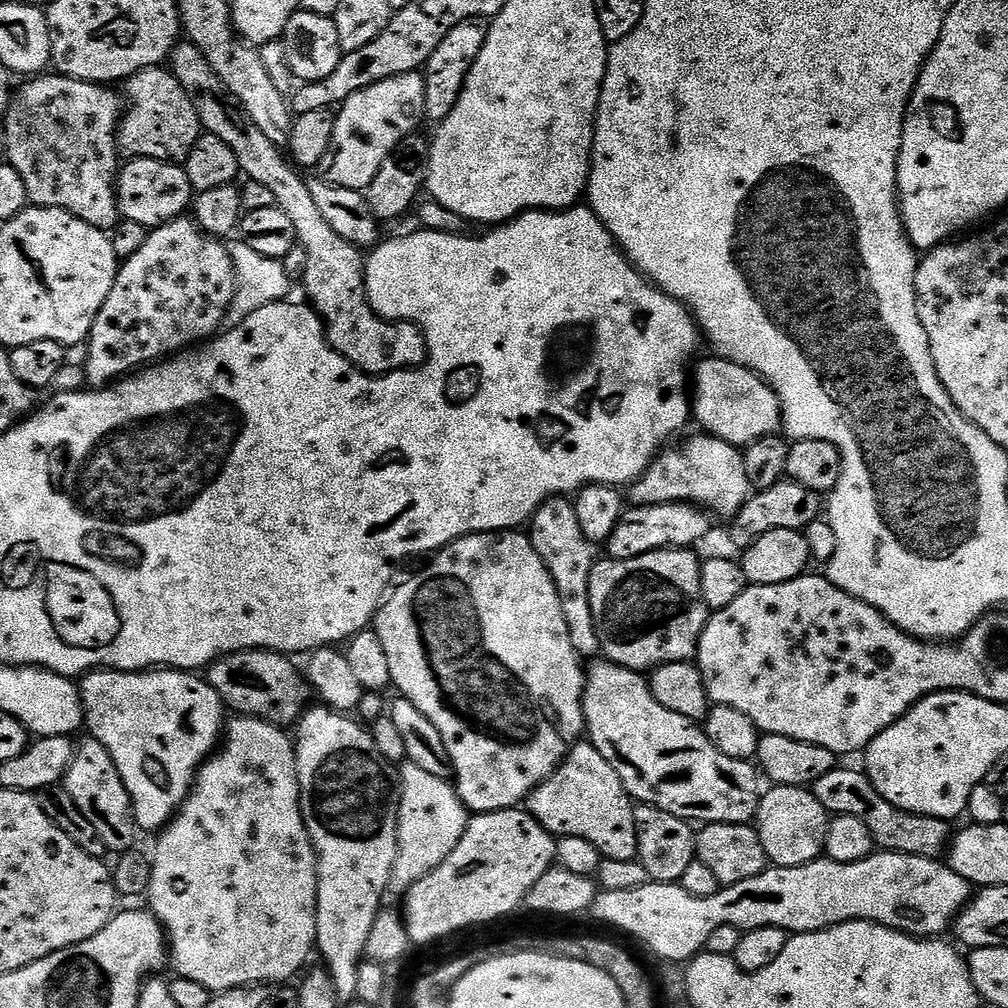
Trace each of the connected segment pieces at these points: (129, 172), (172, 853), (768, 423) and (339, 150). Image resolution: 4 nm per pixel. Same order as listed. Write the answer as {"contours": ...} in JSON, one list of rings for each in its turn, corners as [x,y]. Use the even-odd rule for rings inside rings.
{"contours":[[[[129,159],[121,167],[116,178],[116,201],[120,215],[130,222],[142,222],[149,230],[171,220],[181,219],[189,211],[194,191],[185,169],[179,164],[167,164],[165,160]]],[[[237,715],[227,721],[222,733],[222,743],[200,766],[196,781],[188,790],[188,797],[181,804],[176,815],[159,829],[156,853],[151,853],[150,884],[146,901],[150,911],[164,925],[170,941],[170,968],[181,980],[193,980],[208,988],[209,993],[225,992],[231,988],[260,986],[263,980],[288,982],[292,975],[314,952],[316,943],[316,851],[310,834],[304,825],[304,815],[300,809],[300,787],[296,773],[296,746],[291,735],[283,727],[257,720],[254,716]]],[[[711,359],[702,361],[700,365],[697,363],[690,376],[690,412],[695,423],[697,420],[707,435],[737,446],[747,446],[767,436],[777,435],[784,423],[784,415],[780,409],[778,394],[774,394],[772,387],[757,372],[738,366],[732,360]]],[[[407,72],[389,80],[366,86],[339,105],[334,116],[334,134],[330,150],[322,158],[319,179],[325,184],[349,188],[355,192],[367,190],[370,182],[382,170],[382,162],[406,137],[413,135],[425,119],[426,86],[420,72]]]]}

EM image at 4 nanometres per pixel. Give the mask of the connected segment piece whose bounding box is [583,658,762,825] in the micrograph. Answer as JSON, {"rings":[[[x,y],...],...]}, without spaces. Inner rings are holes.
{"rings":[[[603,658],[592,663],[596,662],[587,665],[584,677],[586,736],[598,754],[602,754],[602,758],[614,766],[614,774],[622,778],[622,786],[633,801],[649,808],[657,808],[666,814],[674,814],[674,818],[679,820],[700,820],[701,825],[749,823],[755,817],[762,795],[757,769],[749,761],[726,758],[726,754],[722,754],[714,742],[710,742],[699,723],[666,710],[666,706],[656,701],[648,689],[647,679],[641,673],[632,672]]]}

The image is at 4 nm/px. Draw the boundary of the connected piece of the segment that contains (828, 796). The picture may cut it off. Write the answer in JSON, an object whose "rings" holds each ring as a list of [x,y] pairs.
{"rings":[[[837,766],[830,774],[822,774],[822,778],[818,778],[814,791],[818,802],[822,802],[829,814],[858,818],[858,822],[864,823],[866,830],[870,830],[877,849],[911,856],[940,858],[949,847],[949,821],[898,810],[890,802],[886,802],[882,794],[878,794],[878,790],[868,781],[863,771],[855,772],[852,768]]]}

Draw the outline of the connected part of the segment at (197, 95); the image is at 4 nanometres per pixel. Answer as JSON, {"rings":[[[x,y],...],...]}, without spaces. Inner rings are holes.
{"rings":[[[191,42],[177,43],[170,57],[170,71],[190,94],[203,131],[221,139],[234,152],[239,171],[248,180],[266,186],[270,194],[274,194],[276,207],[290,218],[290,222],[294,222],[297,245],[306,254],[306,274],[302,281],[302,287],[308,291],[306,300],[316,309],[324,324],[324,335],[337,354],[345,356],[361,372],[369,374],[399,372],[402,368],[423,364],[428,359],[428,343],[424,341],[423,332],[411,322],[387,324],[368,305],[368,292],[364,289],[366,260],[361,249],[346,242],[346,238],[339,236],[326,223],[326,218],[322,218],[318,205],[314,203],[314,194],[310,194],[308,189],[308,180],[300,177],[303,175],[289,163],[285,153],[270,142],[270,138],[266,138],[254,122],[250,122],[239,102],[214,74],[202,50]]]}

